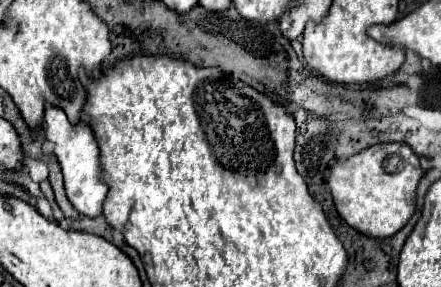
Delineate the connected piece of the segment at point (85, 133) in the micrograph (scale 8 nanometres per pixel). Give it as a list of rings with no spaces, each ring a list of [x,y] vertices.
[[[55,106],[45,108],[45,136],[49,142],[55,144],[55,156],[61,164],[63,170],[63,180],[65,180],[65,192],[69,202],[85,216],[97,218],[103,212],[103,200],[107,196],[107,186],[103,182],[103,172],[99,166],[99,148],[95,142],[95,136],[91,128],[83,122],[77,126],[71,126],[65,112]]]

